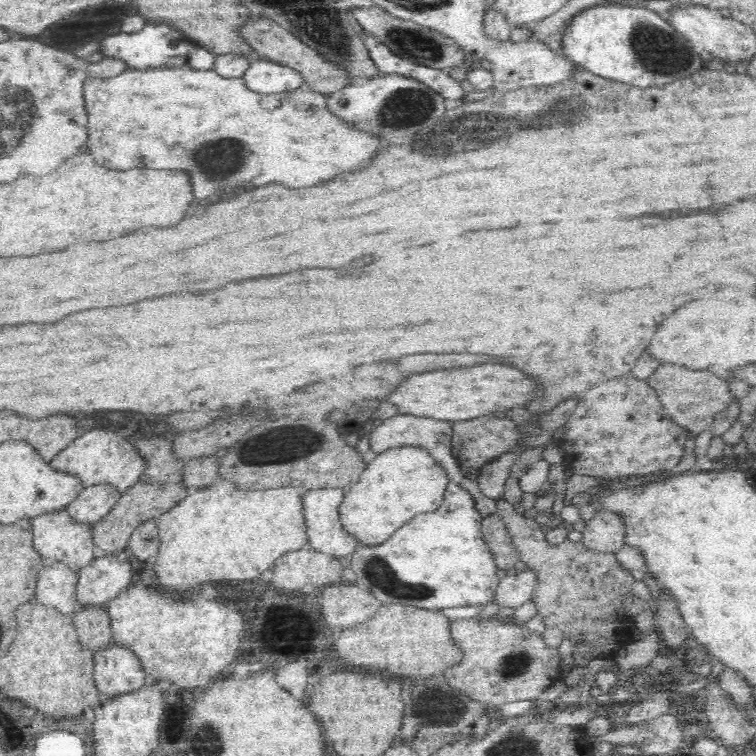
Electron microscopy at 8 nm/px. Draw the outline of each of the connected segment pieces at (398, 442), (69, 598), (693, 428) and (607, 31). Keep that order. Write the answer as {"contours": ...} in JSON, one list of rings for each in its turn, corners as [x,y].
{"contours":[[[[398,414],[394,417],[388,418],[381,422],[377,422],[380,426],[373,428],[370,433],[370,446],[374,453],[384,452],[388,448],[394,448],[394,446],[421,446],[426,450],[429,450],[430,454],[433,454],[437,463],[445,468],[451,481],[465,487],[470,491],[470,494],[474,497],[476,508],[478,512],[486,517],[488,514],[496,513],[496,501],[489,496],[486,496],[479,487],[476,481],[466,479],[464,473],[460,471],[459,464],[456,457],[452,454],[452,439],[453,439],[453,422],[448,420],[438,420],[430,417],[418,417],[412,414]]],[[[61,560],[48,561],[41,568],[36,585],[36,602],[58,608],[62,614],[72,614],[81,610],[81,605],[77,599],[77,584],[79,581],[79,571],[72,570]]],[[[660,364],[646,381],[656,389],[666,413],[670,414],[678,425],[690,430],[687,433],[695,438],[700,432],[709,429],[716,415],[738,400],[730,394],[729,381],[708,370],[694,370],[681,364]]],[[[614,2],[594,4],[574,14],[562,30],[560,54],[599,77],[640,88],[686,78],[702,69],[706,58],[666,17],[644,6],[622,6]]]]}

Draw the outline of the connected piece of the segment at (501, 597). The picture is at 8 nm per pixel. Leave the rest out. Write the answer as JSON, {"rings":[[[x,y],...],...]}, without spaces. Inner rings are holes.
{"rings":[[[527,568],[519,573],[512,571],[501,579],[492,603],[512,609],[521,607],[533,597],[536,582],[536,570]]]}

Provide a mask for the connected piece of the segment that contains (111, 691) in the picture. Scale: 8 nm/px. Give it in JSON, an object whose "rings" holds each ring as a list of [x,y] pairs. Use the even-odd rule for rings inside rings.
{"rings":[[[110,644],[93,655],[95,683],[103,701],[130,690],[140,690],[148,680],[141,660],[121,644]]]}

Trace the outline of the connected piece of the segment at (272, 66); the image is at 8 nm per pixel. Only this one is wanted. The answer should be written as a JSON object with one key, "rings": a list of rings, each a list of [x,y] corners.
{"rings":[[[257,57],[242,77],[250,90],[262,94],[276,94],[304,87],[302,75],[293,68]]]}

